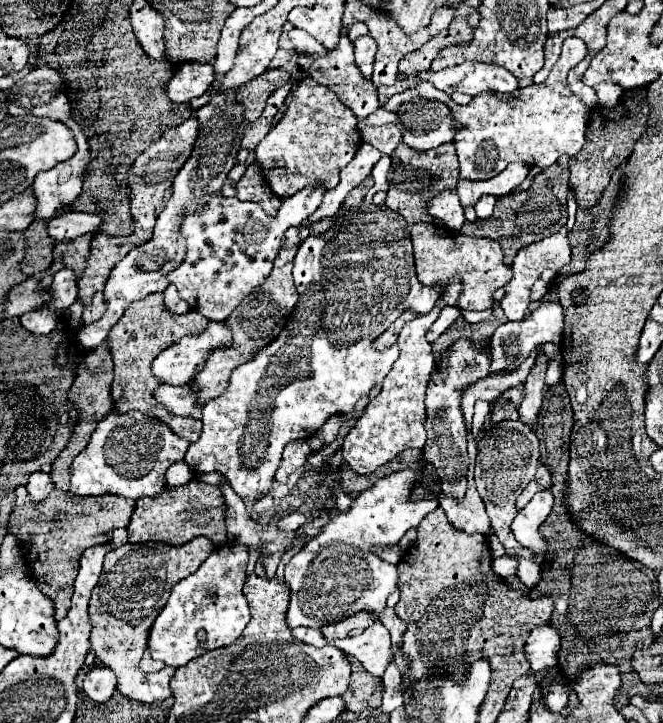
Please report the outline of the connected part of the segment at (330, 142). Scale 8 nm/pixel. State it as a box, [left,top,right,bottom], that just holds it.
[255,77,361,197]

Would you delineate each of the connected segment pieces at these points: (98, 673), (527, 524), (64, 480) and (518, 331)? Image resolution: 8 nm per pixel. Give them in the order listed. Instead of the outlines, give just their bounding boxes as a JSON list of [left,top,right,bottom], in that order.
[[83,667,117,703],[511,489,553,553],[51,339,113,489],[491,301,563,371]]

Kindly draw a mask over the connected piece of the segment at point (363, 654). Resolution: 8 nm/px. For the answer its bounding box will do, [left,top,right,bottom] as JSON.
[355,619,391,677]

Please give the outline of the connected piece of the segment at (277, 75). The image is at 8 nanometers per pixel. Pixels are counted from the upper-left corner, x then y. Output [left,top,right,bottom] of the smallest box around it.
[235,69,289,121]

